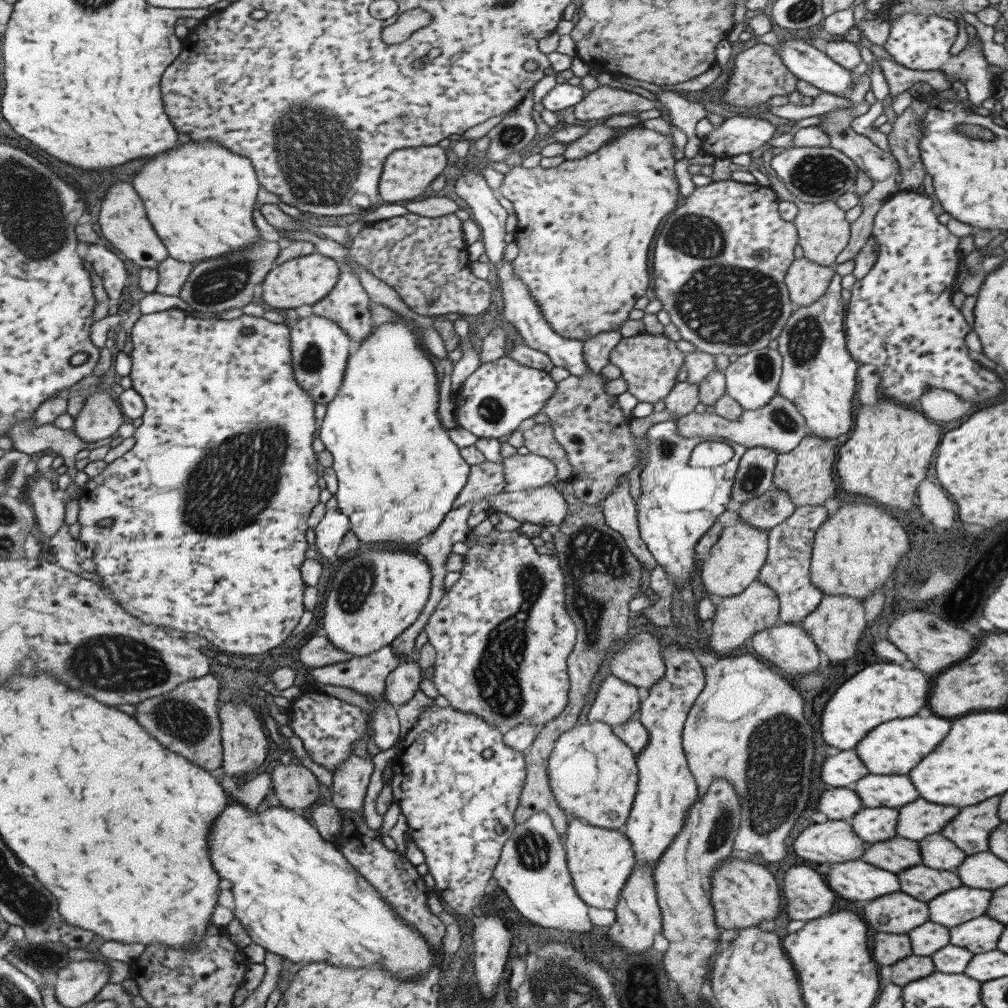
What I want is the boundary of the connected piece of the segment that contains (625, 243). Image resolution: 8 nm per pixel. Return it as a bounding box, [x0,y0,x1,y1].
[499,127,680,342]

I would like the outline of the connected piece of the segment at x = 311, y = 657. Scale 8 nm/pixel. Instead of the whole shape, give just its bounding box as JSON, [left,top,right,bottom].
[301,635,352,668]

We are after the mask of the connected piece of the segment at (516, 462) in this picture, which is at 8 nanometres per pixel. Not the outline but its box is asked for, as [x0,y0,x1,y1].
[502,454,556,493]

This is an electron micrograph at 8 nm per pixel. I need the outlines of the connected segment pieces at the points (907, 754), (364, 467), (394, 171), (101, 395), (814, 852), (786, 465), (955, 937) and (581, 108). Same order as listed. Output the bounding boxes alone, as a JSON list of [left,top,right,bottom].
[[855,716,947,774],[316,313,478,548],[377,145,447,203],[73,390,123,442],[793,820,863,862],[772,433,837,507],[949,915,1003,954],[573,85,663,120]]

